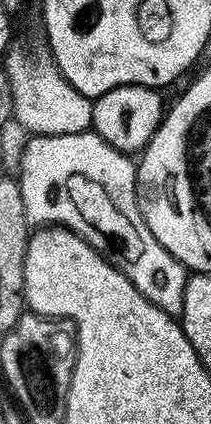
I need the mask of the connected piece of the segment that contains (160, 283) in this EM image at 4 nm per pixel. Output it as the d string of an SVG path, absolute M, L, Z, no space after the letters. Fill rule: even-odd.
M91 129L76 135L37 134L28 140L20 154L18 181L29 223L40 228L63 226L65 230L73 230L79 238L85 238L103 258L108 259L110 265L121 270L130 284L142 292L146 301L162 308L167 314L183 315L184 289L190 274L174 255L166 252L166 248L154 240L154 232L150 232L142 216L136 199L137 163L129 155L106 144L106 140L99 138Z

